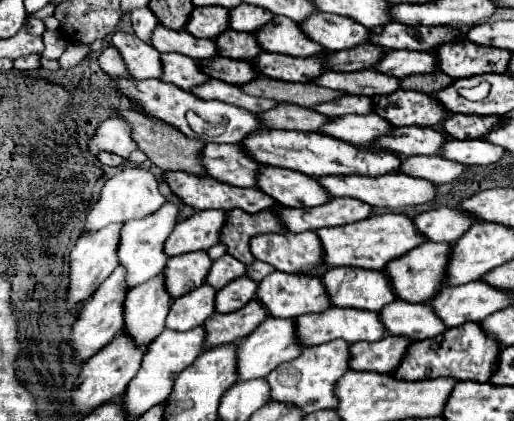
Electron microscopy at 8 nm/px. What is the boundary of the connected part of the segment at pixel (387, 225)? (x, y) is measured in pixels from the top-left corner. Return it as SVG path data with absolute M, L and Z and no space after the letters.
M382 214L382 216L370 216L366 220L346 224L346 226L320 228L318 236L324 244L326 268L360 266L360 268L370 268L370 270L382 270L386 268L388 262L424 244L424 236L420 236L420 232L414 230L414 220L408 218L406 214Z

